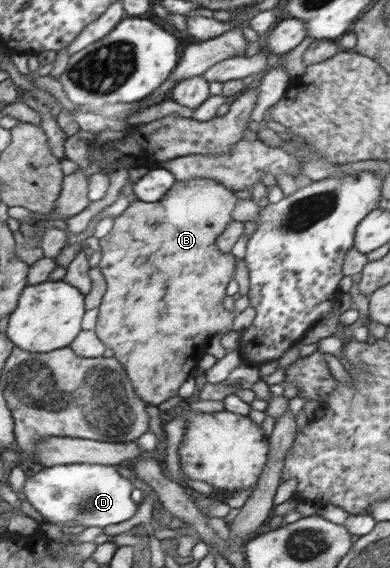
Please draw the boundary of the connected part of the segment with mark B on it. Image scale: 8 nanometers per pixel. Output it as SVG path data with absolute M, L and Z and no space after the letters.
M195 177L195 179L189 181L176 180L175 187L171 188L171 191L161 201L151 203L139 199L133 201L127 210L123 212L123 215L114 219L114 226L111 231L99 239L102 251L102 259L99 266L101 267L101 271L103 271L103 275L106 277L108 290L99 307L100 314L96 333L103 343L106 344L106 347L113 350L114 357L128 371L129 378L131 378L133 385L136 387L137 394L148 405L157 407L160 403L165 403L168 399L177 397L179 395L179 389L187 381L189 371L193 369L195 361L203 355L203 349L201 347L207 345L209 335L213 335L217 331L221 331L221 334L224 335L232 330L234 314L223 309L221 299L223 299L223 293L225 293L225 285L229 283L229 279L233 275L235 259L233 259L233 256L229 252L223 253L218 250L216 248L216 240L220 237L221 232L228 227L229 223L232 223L231 210L237 204L237 200L239 198L235 196L235 191L225 185L221 185L220 182L213 181L213 179L201 179L201 177L197 179Z

